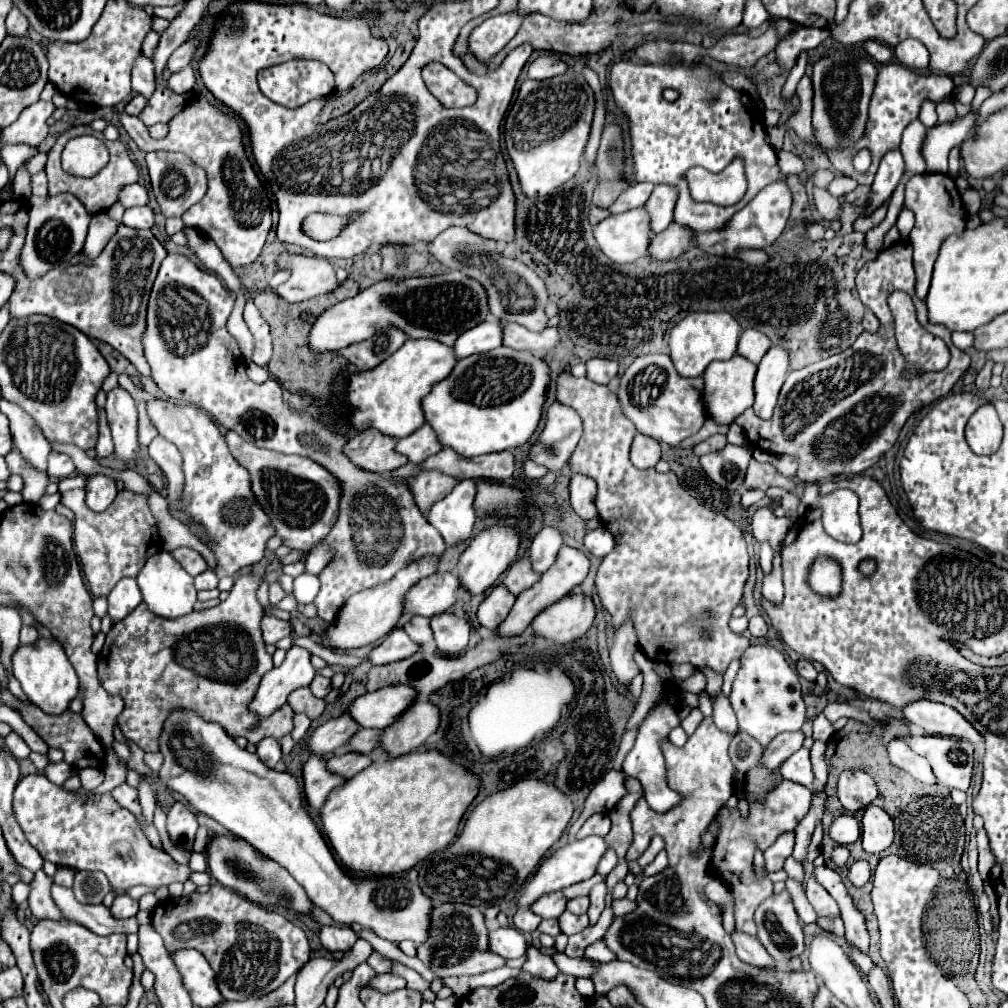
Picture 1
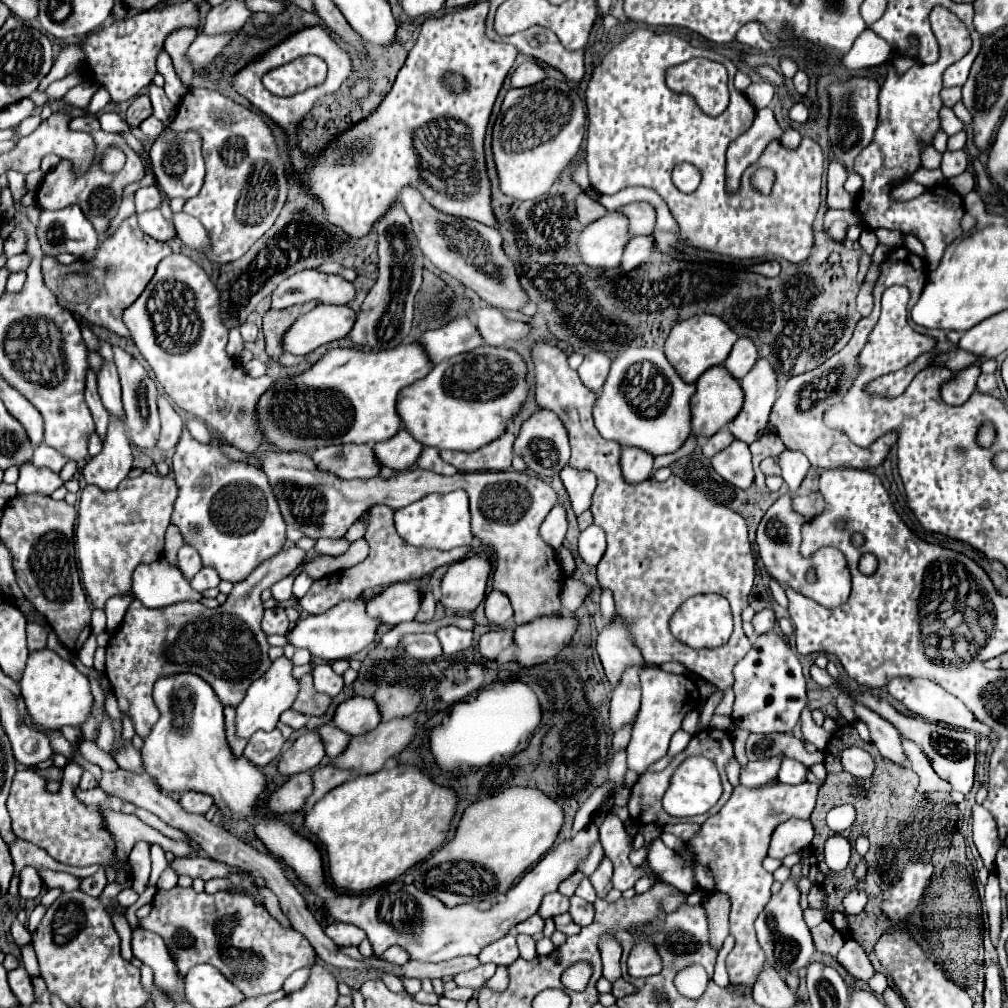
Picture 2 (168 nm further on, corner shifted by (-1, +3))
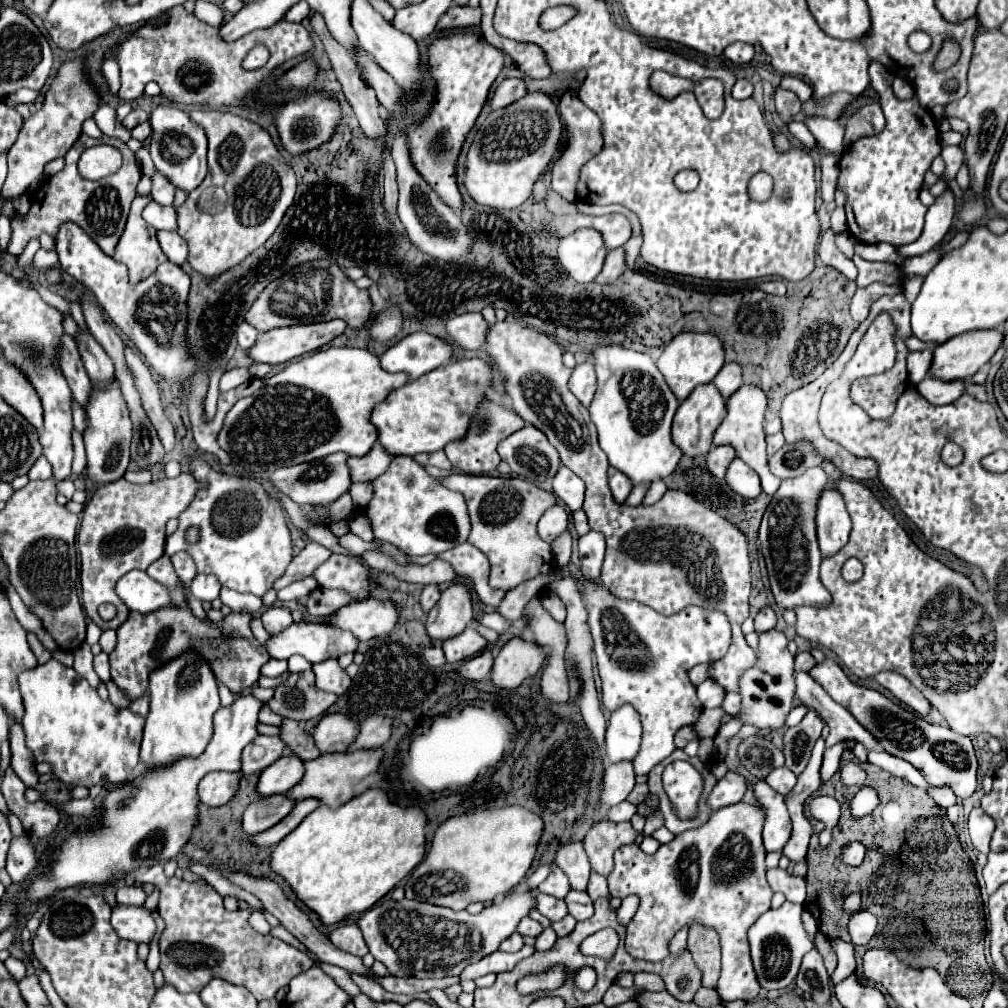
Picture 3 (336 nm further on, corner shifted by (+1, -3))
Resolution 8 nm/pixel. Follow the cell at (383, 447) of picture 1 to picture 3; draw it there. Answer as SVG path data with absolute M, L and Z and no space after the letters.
M333 453L333 455L327 455L323 459L315 459L315 461L309 461L309 463L283 467L283 469L277 469L269 477L269 481L273 483L275 489L283 491L287 497L291 497L299 505L333 503L343 493L347 493L349 487L351 487L351 473L349 473L349 467L347 467L347 459L349 457L343 455L343 453Z

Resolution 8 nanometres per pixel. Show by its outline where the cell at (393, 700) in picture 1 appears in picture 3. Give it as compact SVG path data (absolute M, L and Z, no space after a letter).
M327 713L315 727L313 737L321 753L335 753L335 751L347 751L351 739L355 739L355 731L359 731L359 723L347 719L347 715Z

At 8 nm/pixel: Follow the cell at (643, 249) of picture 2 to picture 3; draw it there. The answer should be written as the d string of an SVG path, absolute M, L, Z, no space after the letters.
M623 247L615 249L615 251L609 251L607 259L605 259L605 265L603 265L603 271L597 275L597 283L599 285L609 285L613 283L623 271L627 269L627 263L623 263Z

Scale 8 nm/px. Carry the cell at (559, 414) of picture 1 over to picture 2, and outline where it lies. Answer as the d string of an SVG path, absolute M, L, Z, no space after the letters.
M539 409L527 421L523 421L513 451L525 461L527 469L535 471L539 477L553 477L567 465L571 449L569 449L569 437L565 433L565 427L561 425L561 421L557 421L557 415L549 413L547 409Z

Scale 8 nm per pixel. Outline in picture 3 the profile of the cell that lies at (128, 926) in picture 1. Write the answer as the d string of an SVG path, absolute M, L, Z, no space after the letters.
M161 865L149 867L137 879L159 887L159 915L165 921L159 937L161 971L165 983L177 991L199 993L213 977L219 977L227 983L247 987L257 1001L263 1001L275 997L295 975L315 965L313 959L297 947L257 933L249 925L249 909L227 911L221 895L207 883L187 883L177 877L167 879Z

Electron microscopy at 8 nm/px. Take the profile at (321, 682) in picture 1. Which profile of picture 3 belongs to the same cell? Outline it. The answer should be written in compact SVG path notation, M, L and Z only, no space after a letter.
M327 659L323 663L313 665L313 673L317 677L317 687L335 695L343 695L351 685L349 675L339 667L335 659Z

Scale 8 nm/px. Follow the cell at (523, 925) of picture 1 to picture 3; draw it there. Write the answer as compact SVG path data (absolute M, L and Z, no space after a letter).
M529 917L521 919L521 923L519 923L519 927L517 927L517 933L519 933L519 935L523 935L523 937L533 937L533 939L539 937L541 931L543 931L543 927L541 927L537 921L529 919Z

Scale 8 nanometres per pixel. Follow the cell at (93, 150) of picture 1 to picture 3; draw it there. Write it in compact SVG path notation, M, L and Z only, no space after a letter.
M81 59L63 63L55 81L51 83L49 91L45 93L43 109L33 113L23 123L23 131L19 133L19 139L9 149L9 173L3 183L1 197L7 199L7 197L25 193L25 189L29 189L33 183L37 183L43 177L43 167L49 161L53 161L57 157L65 157L67 151L71 149L71 145L75 145L75 141L79 139L83 121L91 117L89 107L97 107L97 103L99 103L99 97L97 97L95 89L89 85L89 81L85 79Z

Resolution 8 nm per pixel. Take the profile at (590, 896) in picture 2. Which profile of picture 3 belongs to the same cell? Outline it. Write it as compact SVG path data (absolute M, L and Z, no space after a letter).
M569 843L561 847L557 851L555 861L567 873L571 887L575 887L575 891L587 891L587 879L591 875L591 867L583 843Z

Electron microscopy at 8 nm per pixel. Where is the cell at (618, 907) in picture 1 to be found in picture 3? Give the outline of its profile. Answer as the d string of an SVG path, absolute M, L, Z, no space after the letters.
M591 873L587 893L589 893L589 897L591 897L593 901L595 901L595 899L601 899L601 897L611 899L611 893L609 893L609 889L607 889L607 879L601 877L601 875L597 875L597 873Z

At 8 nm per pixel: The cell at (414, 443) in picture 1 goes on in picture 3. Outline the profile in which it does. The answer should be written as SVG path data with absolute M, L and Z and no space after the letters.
M379 441L373 445L373 449L367 455L349 457L347 465L351 469L353 483L377 479L379 475L383 475L383 471L387 471L387 467L391 465L391 459L395 459L395 455L387 455L387 451L383 451Z

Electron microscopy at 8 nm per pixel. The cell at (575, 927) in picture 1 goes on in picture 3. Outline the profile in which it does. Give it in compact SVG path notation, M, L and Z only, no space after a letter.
M569 891L569 895L565 897L565 903L567 903L567 909L569 913L577 919L577 921L587 921L591 915L593 915L593 901L587 893L581 893L581 891Z

